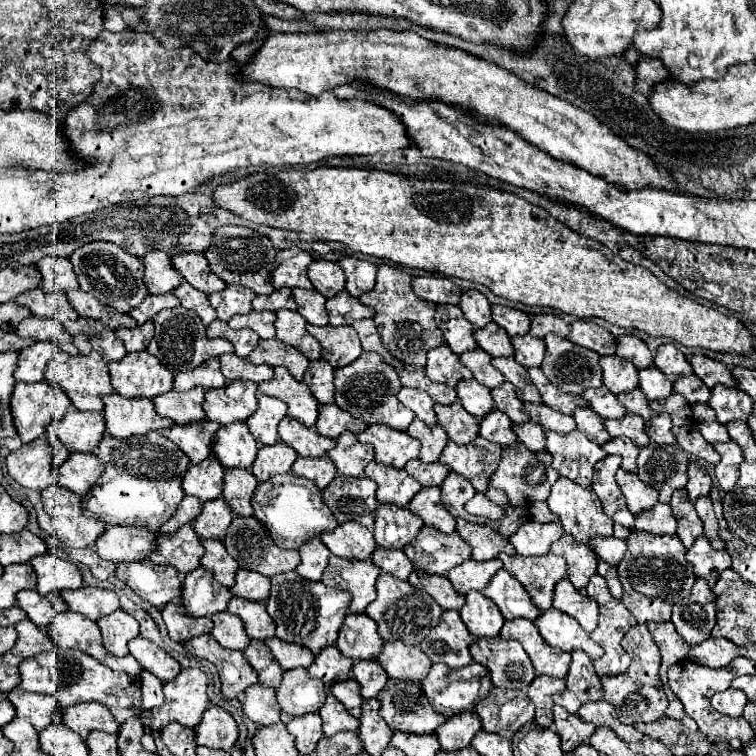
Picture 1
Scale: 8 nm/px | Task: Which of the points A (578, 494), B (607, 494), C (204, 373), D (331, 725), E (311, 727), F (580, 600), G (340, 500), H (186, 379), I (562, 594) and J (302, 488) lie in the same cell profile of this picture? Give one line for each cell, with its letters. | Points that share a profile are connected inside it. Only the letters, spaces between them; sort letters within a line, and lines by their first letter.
A
B
C H
D
E
F I
G
J

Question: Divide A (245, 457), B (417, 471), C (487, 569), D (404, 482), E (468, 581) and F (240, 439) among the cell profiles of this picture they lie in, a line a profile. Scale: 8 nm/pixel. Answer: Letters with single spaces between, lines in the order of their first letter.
A F
B
C E
D

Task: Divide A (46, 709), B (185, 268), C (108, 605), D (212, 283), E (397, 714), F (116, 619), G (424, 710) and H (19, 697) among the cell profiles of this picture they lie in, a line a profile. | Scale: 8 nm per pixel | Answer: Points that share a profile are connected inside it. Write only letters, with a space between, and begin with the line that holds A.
A H
B D
C
E G
F

